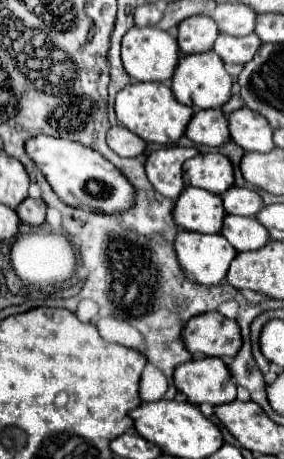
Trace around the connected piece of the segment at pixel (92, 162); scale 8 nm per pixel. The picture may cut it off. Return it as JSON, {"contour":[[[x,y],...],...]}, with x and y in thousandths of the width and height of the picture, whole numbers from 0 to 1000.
{"contour":[[[144,294],[95,307],[95,338],[123,351],[187,416],[250,451],[356,464],[419,464],[468,451],[468,403],[454,403],[454,390],[335,325],[250,303],[187,303]]]}

